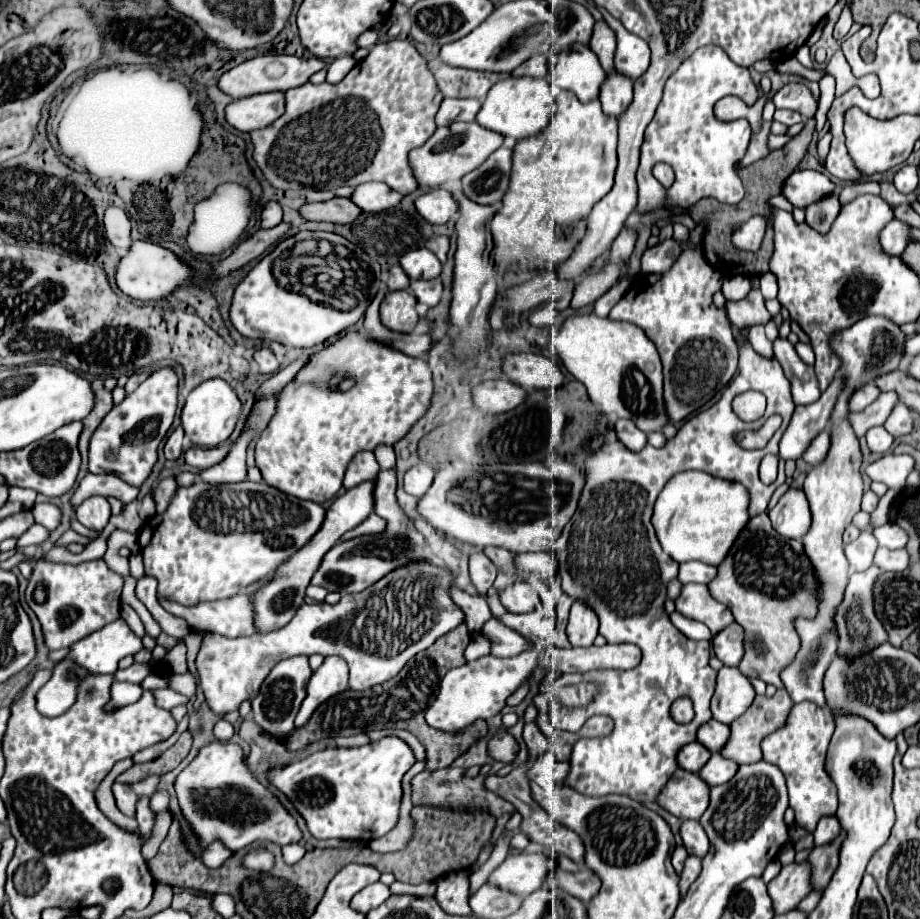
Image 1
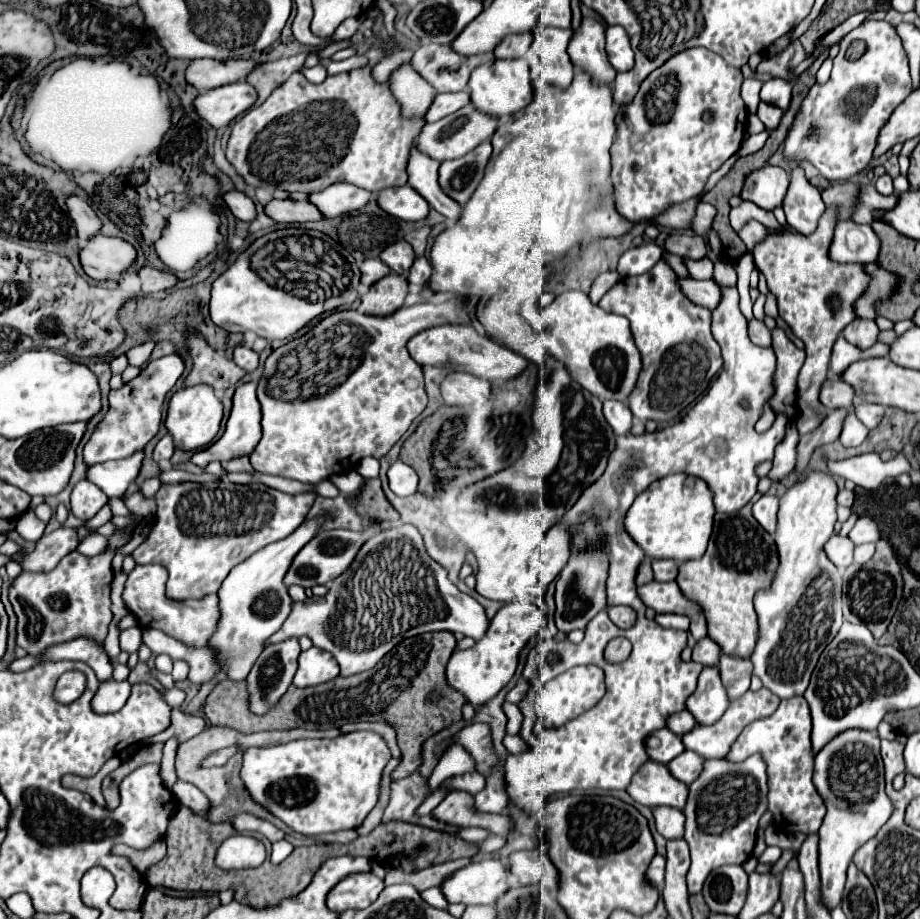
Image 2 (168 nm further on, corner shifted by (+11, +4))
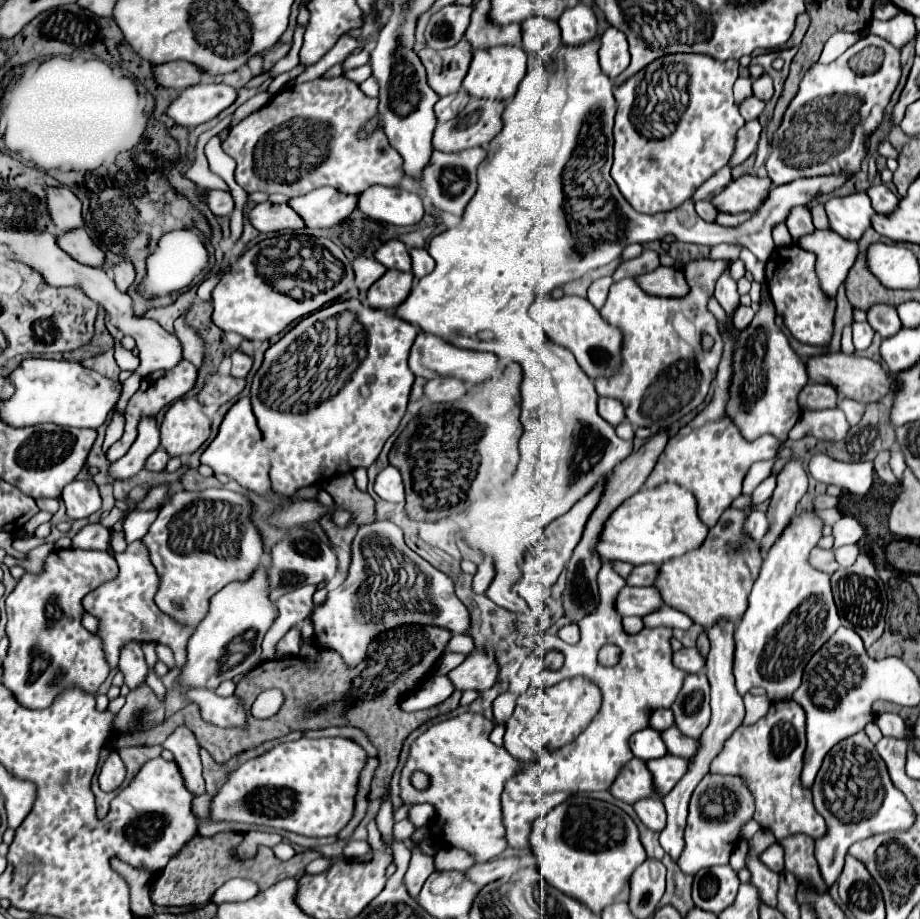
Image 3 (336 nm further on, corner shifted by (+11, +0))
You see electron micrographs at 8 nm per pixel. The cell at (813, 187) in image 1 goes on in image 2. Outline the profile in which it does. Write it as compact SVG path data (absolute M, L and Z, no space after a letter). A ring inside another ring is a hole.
M763 166L749 174L745 180L745 190L741 192L743 200L751 200L765 210L775 210L783 204L783 198L789 188L789 178L783 168L777 166Z

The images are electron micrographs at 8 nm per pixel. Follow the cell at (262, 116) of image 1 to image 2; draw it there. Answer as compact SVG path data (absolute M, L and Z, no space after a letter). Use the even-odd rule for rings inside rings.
M247 82L209 90L195 98L195 110L213 128L227 128L237 116L249 110L257 100L257 90Z

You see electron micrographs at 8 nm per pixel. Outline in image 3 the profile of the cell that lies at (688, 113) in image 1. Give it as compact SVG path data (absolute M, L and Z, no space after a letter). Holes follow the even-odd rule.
M673 54L673 56L663 56L655 62L651 62L649 66L645 66L645 70L639 70L637 74L633 74L629 80L625 80L623 84L613 88L613 96L617 100L617 114L615 114L615 152L613 152L613 168L611 168L611 176L617 182L621 194L625 196L625 200L643 214L659 214L659 212L669 212L677 206L681 206L687 198L693 196L693 192L705 182L709 180L717 170L721 170L727 162L729 162L729 154L733 154L733 138L737 134L737 130L745 124L745 120L741 118L741 114L737 114L737 106L733 100L733 84L737 80L737 68L739 62L737 60L725 60L725 62L717 62L715 58L709 58L707 54Z

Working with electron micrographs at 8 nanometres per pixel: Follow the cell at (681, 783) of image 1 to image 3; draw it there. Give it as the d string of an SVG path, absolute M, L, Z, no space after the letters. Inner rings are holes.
M631 758L617 774L613 786L609 788L609 792L627 804L633 804L641 798L653 796L653 780L649 776L649 770L645 766L643 760L639 758Z

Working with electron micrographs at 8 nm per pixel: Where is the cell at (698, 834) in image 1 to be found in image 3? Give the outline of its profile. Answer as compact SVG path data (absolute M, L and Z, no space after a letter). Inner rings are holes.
M641 798L633 804L633 810L637 812L639 820L653 832L661 832L665 828L665 808L659 798Z

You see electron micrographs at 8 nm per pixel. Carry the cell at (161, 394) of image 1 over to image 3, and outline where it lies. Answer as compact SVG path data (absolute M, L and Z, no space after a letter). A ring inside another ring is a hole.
M187 360L179 362L179 364L177 364L175 368L171 368L171 370L165 370L165 372L157 372L157 374L145 376L145 378L141 380L139 390L137 390L137 392L129 398L129 402L127 402L125 432L123 432L123 436L109 448L107 460L109 460L109 462L117 462L117 460L129 450L129 446L133 444L133 438L137 438L137 422L139 422L139 418L141 418L143 414L153 416L153 414L157 414L163 406L167 406L167 404L175 402L177 398L185 396L185 394L195 386L195 380L197 380L197 368L195 368L191 362L187 362Z

